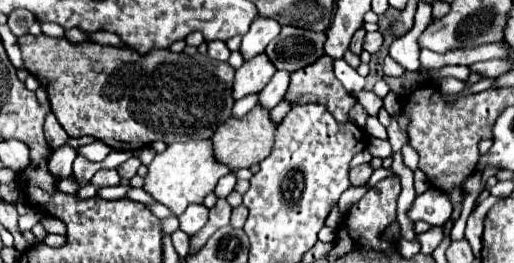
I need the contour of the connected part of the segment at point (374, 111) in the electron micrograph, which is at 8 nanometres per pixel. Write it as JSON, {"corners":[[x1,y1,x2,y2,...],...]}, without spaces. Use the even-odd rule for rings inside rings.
{"corners":[[363,89,356,96,359,102,371,116,377,116,380,108,383,106,383,100,376,96,373,91]]}

